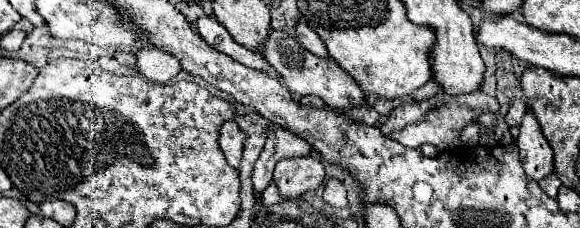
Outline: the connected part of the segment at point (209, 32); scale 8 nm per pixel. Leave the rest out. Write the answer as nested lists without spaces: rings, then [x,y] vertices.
[[[207,16],[199,18],[195,22],[195,28],[197,28],[197,34],[211,48],[217,48],[217,52],[227,54],[229,58],[241,62],[243,66],[249,66],[249,68],[255,68],[255,70],[265,70],[265,66],[267,66],[265,58],[255,54],[255,52],[249,52],[247,48],[241,48],[215,18],[207,18]]]

